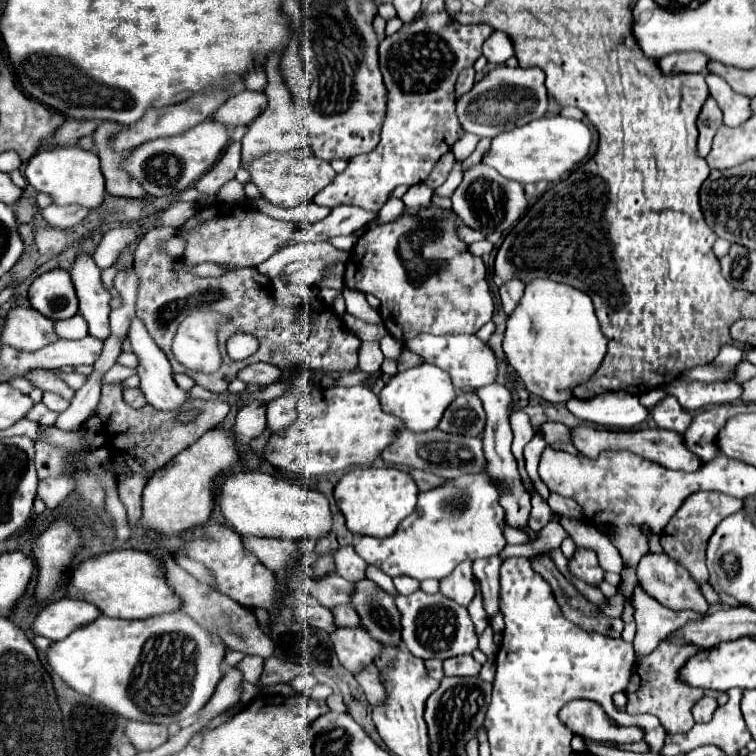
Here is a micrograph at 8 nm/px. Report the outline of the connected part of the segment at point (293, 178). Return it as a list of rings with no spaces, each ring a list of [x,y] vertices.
[[[278,151],[258,155],[256,159],[250,161],[250,165],[242,165],[242,167],[250,173],[252,183],[258,187],[260,195],[278,207],[280,205],[302,205],[302,203],[312,201],[316,197],[316,193],[320,189],[324,189],[336,177],[336,173],[328,161],[322,161],[318,157],[294,159],[288,153],[278,153]]]

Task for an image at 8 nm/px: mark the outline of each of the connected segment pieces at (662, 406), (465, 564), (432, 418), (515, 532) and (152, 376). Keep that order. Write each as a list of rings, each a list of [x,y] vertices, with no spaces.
[[[672,395],[658,401],[656,407],[650,409],[650,417],[660,429],[672,429],[676,433],[686,433],[688,425],[692,423],[692,417],[680,407],[676,397]]]
[[[462,561],[444,581],[440,581],[440,593],[446,595],[448,599],[468,607],[468,603],[476,595],[474,587],[474,575],[472,575],[472,561]]]
[[[422,363],[418,367],[412,367],[408,371],[394,375],[386,383],[386,387],[380,391],[380,405],[382,405],[384,413],[390,413],[390,415],[402,419],[402,423],[408,431],[424,433],[424,431],[438,427],[438,421],[440,421],[444,409],[454,401],[454,397],[456,397],[456,389],[454,389],[448,373],[444,373],[444,369],[440,369],[436,365]]]
[[[505,525],[503,530],[507,544],[524,544],[530,541],[528,534],[519,529]]]
[[[132,317],[130,321],[130,329],[128,329],[128,341],[132,345],[132,353],[138,357],[138,367],[136,367],[136,375],[140,377],[140,389],[146,397],[146,401],[150,405],[154,405],[156,409],[162,411],[172,411],[172,409],[180,409],[184,405],[184,401],[188,401],[188,393],[182,391],[174,379],[172,379],[172,367],[168,363],[168,357],[162,353],[162,349],[152,341],[152,337],[148,335],[148,331],[144,329],[144,323],[138,317]]]

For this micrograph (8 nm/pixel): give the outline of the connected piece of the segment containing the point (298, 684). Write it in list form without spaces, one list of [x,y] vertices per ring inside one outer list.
[[[300,675],[300,677],[296,677],[292,683],[290,683],[294,689],[298,693],[304,693],[304,691],[310,691],[310,689],[316,687],[318,685],[318,681],[312,677],[312,675]]]

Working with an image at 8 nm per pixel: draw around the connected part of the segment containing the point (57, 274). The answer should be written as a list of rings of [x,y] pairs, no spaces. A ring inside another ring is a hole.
[[[52,269],[36,277],[30,285],[28,299],[36,311],[54,321],[70,319],[78,311],[74,285],[66,269]]]

